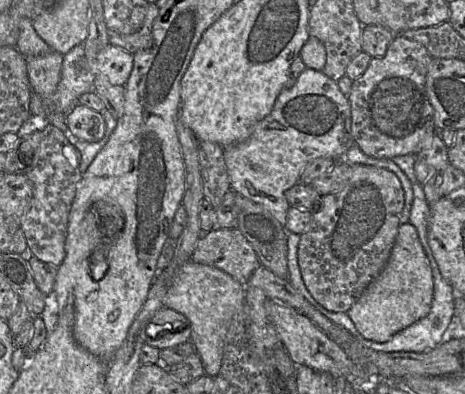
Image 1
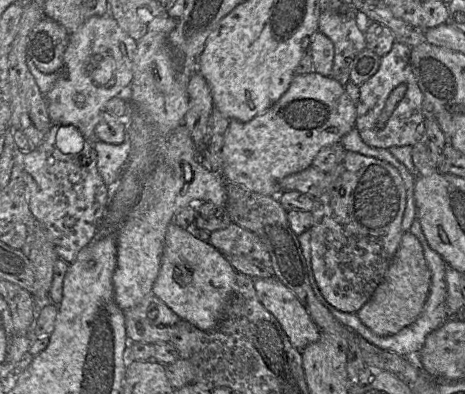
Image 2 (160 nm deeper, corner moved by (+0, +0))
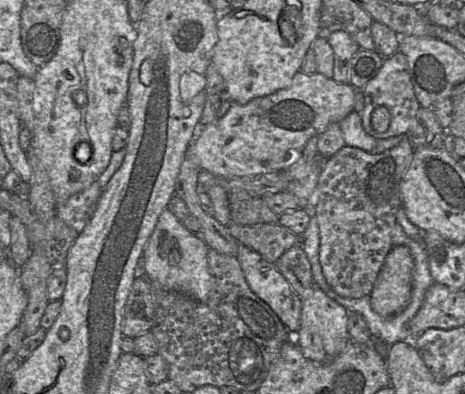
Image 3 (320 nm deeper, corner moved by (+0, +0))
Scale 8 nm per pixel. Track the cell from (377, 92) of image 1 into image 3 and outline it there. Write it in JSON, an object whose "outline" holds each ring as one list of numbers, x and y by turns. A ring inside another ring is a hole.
{"outline":[[400,51,392,56,384,58,378,73,361,89,364,96,364,108,359,113,362,126,365,132,377,140,388,139,396,136,407,136,416,115,421,107,414,93,414,86,411,81,409,66,406,57],[385,106,391,113,391,121,387,131,377,132,371,126,371,115,374,109]]}

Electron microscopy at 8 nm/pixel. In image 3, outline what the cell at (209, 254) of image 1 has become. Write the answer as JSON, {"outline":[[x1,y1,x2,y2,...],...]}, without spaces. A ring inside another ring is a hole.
{"outline":[[230,223,227,226,230,235,274,264,288,249,301,246,301,236,297,236,279,223,242,226]]}

